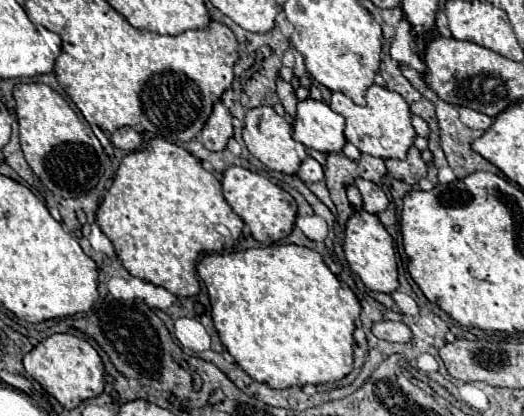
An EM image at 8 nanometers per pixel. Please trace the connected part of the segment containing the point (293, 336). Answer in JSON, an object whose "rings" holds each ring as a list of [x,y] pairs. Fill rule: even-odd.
{"rings":[[[271,244],[271,246],[261,246],[261,248],[249,248],[243,252],[231,252],[231,254],[207,254],[203,260],[197,264],[197,272],[201,280],[207,286],[209,298],[211,298],[211,314],[213,314],[213,324],[219,332],[219,338],[223,346],[229,350],[229,354],[235,358],[235,362],[257,382],[269,384],[271,388],[291,388],[291,386],[305,386],[305,384],[325,384],[325,382],[337,382],[345,378],[353,370],[353,346],[356,345],[353,332],[356,329],[356,321],[361,314],[361,304],[353,290],[339,282],[337,276],[327,268],[323,262],[321,254],[315,250],[309,250],[305,246],[295,246],[295,244]]]}

